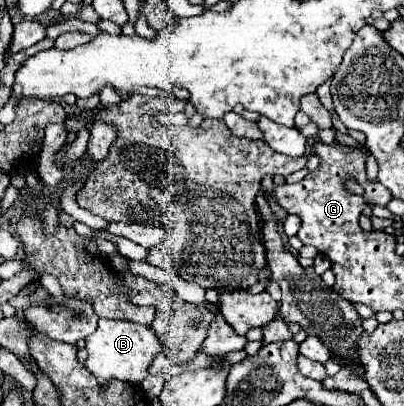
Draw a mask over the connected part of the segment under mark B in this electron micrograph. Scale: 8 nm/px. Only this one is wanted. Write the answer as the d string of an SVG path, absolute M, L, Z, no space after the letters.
M100 319L98 329L86 337L86 369L98 379L98 383L108 383L110 379L120 379L126 383L142 383L148 375L148 367L152 359L160 353L162 343L156 331L148 325L118 321L118 319Z

